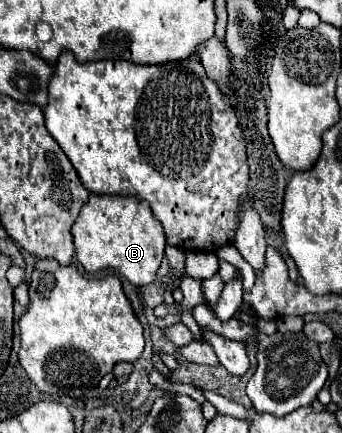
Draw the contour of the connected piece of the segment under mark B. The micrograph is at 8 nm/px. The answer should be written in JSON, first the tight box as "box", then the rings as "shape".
{"box":[71,195,165,285],"shape":[[[91,195],[71,227],[75,255],[87,273],[115,269],[133,285],[147,285],[163,259],[165,233],[153,217],[149,203],[129,195]]]}

